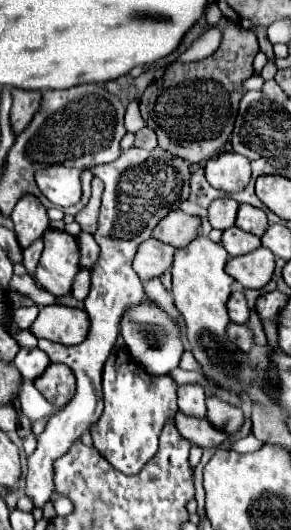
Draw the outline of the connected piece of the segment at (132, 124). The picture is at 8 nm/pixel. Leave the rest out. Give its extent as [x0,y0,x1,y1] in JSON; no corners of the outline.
[125,100,145,132]

